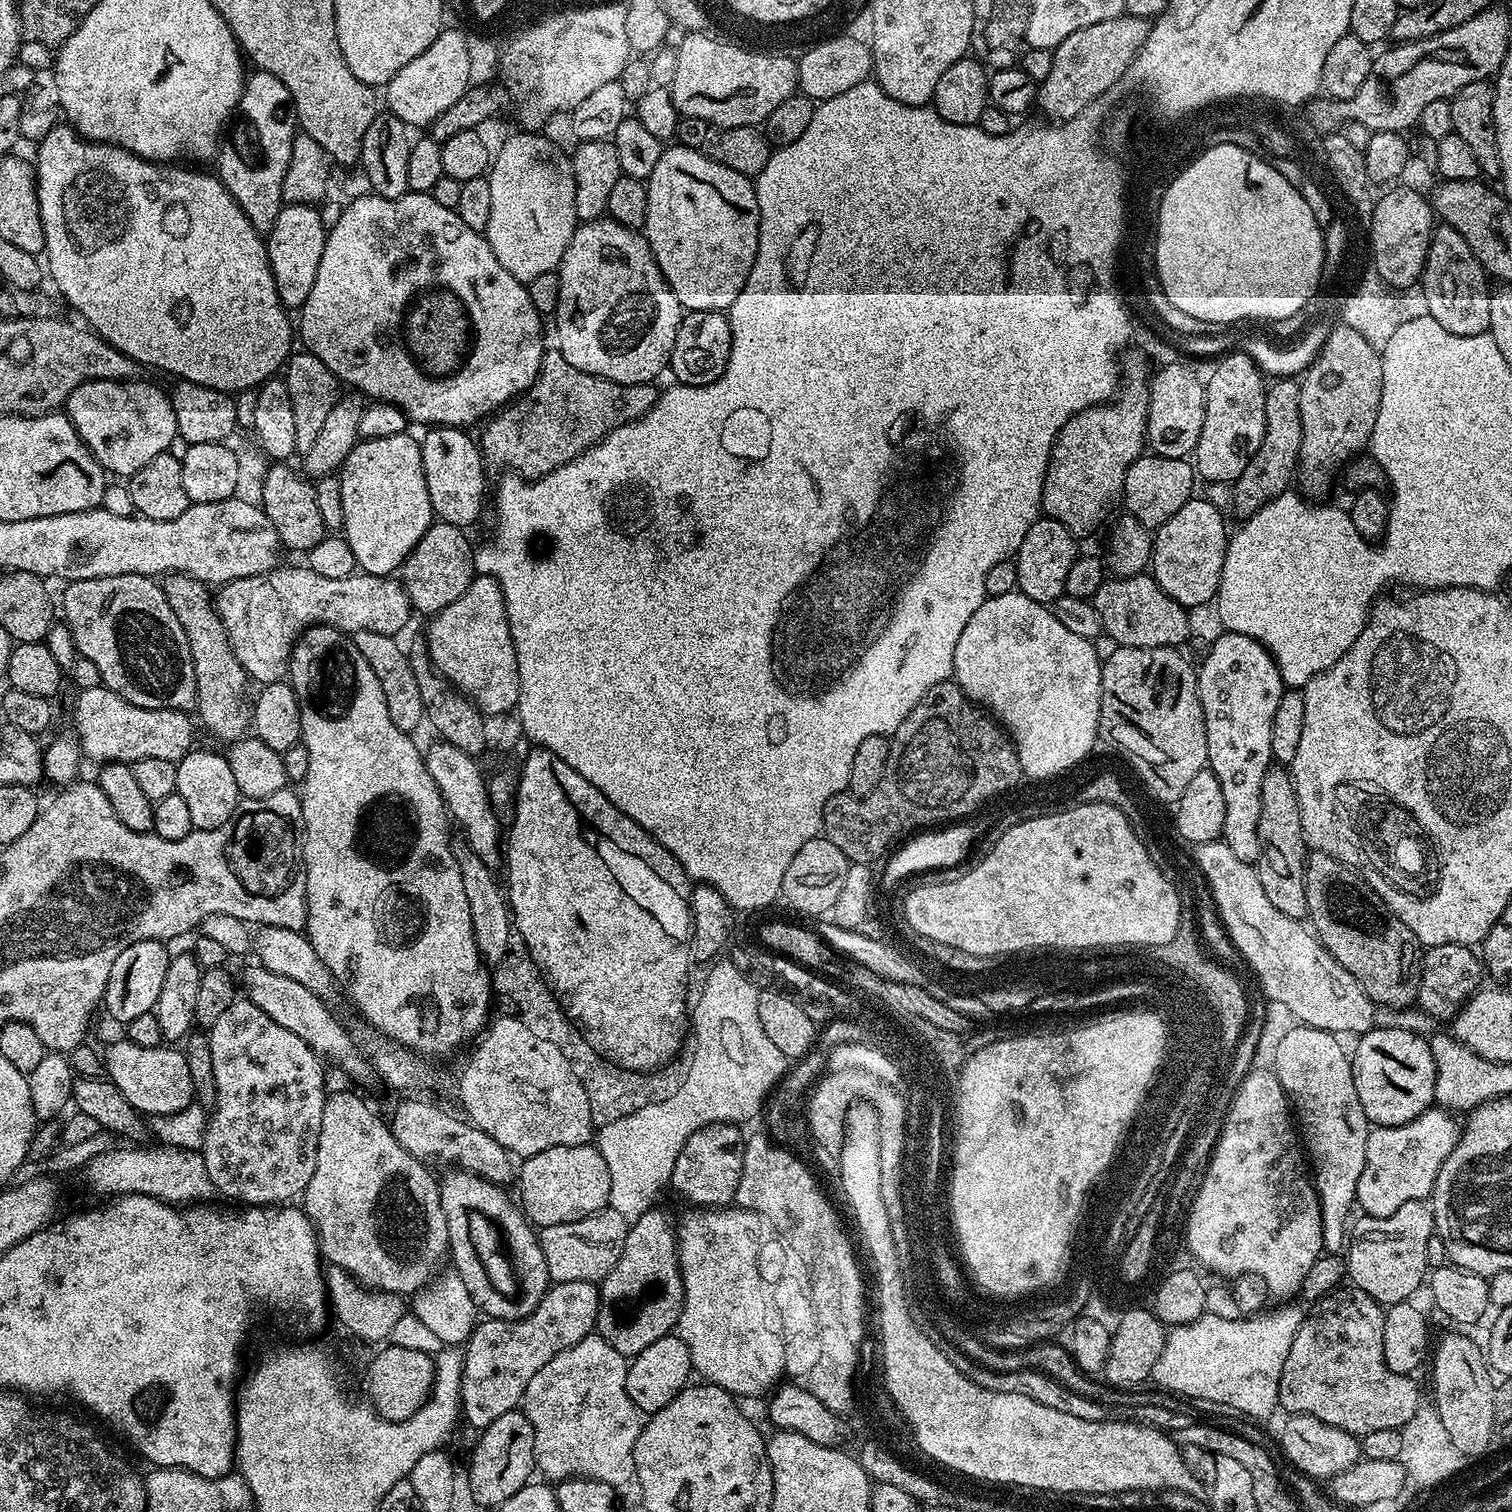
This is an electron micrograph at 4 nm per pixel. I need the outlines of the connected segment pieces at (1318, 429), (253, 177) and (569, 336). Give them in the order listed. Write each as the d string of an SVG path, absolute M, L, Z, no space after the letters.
M1336 326L1329 334L1320 353L1300 380L1302 410L1302 446L1298 465L1298 488L1305 497L1324 498L1332 488L1332 472L1339 473L1367 444L1373 443L1374 426L1378 422L1382 402L1382 362L1380 354L1353 327Z
M269 72L253 73L245 79L244 92L223 133L218 149L218 175L234 202L242 206L242 214L246 214L257 231L266 234L282 207L280 183L290 163L298 121L292 110L290 90L286 90L284 83Z
M611 218L583 221L570 238L570 246L566 246L566 254L560 263L558 275L560 285L558 286L558 306L554 313L554 321L556 320L556 344L554 344L554 348L555 351L562 354L562 358L566 358L566 362L570 362L570 366L574 366L586 374L594 374L598 378L606 378L610 382L618 382L619 384L651 384L657 379L655 376L663 368L665 371L669 367L682 309L674 290L670 290L670 286L650 250L647 239L637 229L622 226L617 220Z

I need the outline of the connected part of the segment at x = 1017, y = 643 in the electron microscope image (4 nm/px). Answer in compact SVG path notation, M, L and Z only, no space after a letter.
M1015 590L1000 597L989 596L974 610L958 646L954 646L952 675L973 704L991 713L1008 734L1016 737L1018 758L1024 760L1024 768L1032 776L1048 776L1069 768L1091 743L1097 743L1102 660L1096 657L1096 647L1093 641L1078 638L1062 626L1049 605L1034 602L1034 598Z

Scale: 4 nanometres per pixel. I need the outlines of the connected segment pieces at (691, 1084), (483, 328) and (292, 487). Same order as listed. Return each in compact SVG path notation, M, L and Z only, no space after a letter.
M737 967L714 969L712 971L712 986L706 986L706 991L699 996L691 1009L690 1032L691 1035L696 1035L696 1049L692 1052L692 1061L688 1064L688 1073L684 1076L684 1082L677 1083L677 1089L671 1100L668 1100L667 1103L659 1104L657 1107L642 1106L640 1110L634 1110L633 1113L618 1115L617 1120L612 1120L609 1124L599 1125L598 1131L603 1135L603 1139L598 1143L598 1147L602 1158L606 1158L606 1170L610 1170L610 1198L608 1203L611 1208L618 1210L618 1214L622 1214L622 1218L626 1218L629 1222L635 1222L638 1218L642 1218L642 1214L649 1212L655 1205L652 1203L656 1200L656 1194L663 1184L665 1187L671 1181L674 1162L678 1162L678 1154L682 1154L682 1146L686 1146L686 1138L690 1138L690 1134L694 1134L711 1124L735 1124L740 1126L743 1125L743 1120L752 1120L759 1112L761 1115L768 1097L772 1095L772 1090L776 1087L776 1083L784 1077L784 1073L790 1067L788 1057L782 1054L782 1050L774 1047L774 1042L770 1042L770 1038L766 1038L766 1032L761 1031L762 1021L756 1013L756 996L752 996L752 987L749 984L744 984L743 978L736 976L736 969Z
M405 191L393 200L375 194L361 194L350 203L353 204L348 202L343 205L340 219L328 228L322 262L318 262L318 278L314 278L314 290L310 290L310 298L306 298L304 307L298 312L298 336L304 339L303 347L313 352L336 375L337 380L347 387L349 384L352 387L349 389L373 401L395 404L413 425L464 428L475 420L483 421L491 417L525 392L536 381L540 363L544 361L546 345L540 337L542 317L538 310L534 310L534 302L530 302L527 287L502 270L502 262L494 258L494 250L490 250L487 239L466 226L455 210L434 202L431 194L426 192Z
M276 462L264 476L264 489L260 492L259 503L262 505L266 518L274 526L281 545L292 552L307 554L326 534L322 513L318 510L316 486L311 479L305 478L299 471L291 468L291 463Z

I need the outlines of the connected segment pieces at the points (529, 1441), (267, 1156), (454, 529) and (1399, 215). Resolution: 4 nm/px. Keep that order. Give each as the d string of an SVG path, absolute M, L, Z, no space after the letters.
M513 1410L502 1414L502 1418L494 1418L477 1436L480 1437L468 1460L468 1488L478 1503L499 1506L506 1498L514 1498L514 1494L533 1479L534 1426L523 1410Z
M238 998L210 1026L207 1033L209 1040L210 1054L213 1056L214 1082L217 1084L217 1106L207 1117L207 1129L205 1132L204 1147L202 1155L206 1162L208 1179L212 1181L212 1187L217 1193L229 1196L229 1201L240 1206L280 1206L285 1202L292 1202L295 1198L303 1197L306 1186L310 1186L310 1178L316 1169L316 1159L318 1158L318 1134L322 1134L322 1110L326 1099L326 1087L324 1088L324 1068L319 1056L298 1034L290 1034L290 1030L285 1030L283 1026L278 1026L274 1018L262 1014L258 1006L254 1006L247 998Z
M434 522L422 534L418 546L404 560L402 583L417 613L441 612L450 602L462 598L477 575L474 544L468 541L469 533L453 524Z
M1392 186L1384 197L1377 199L1373 206L1373 220L1370 237L1370 264L1389 284L1389 289L1408 288L1419 281L1426 254L1430 250L1434 213L1429 197L1412 188Z

